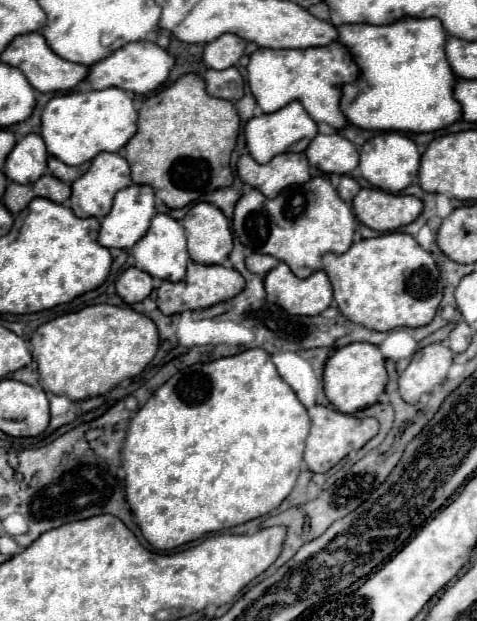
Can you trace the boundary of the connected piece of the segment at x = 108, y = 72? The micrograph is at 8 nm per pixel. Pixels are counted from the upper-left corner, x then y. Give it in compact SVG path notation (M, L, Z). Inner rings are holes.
M141 40L141 42L125 44L125 48L119 48L117 52L107 56L105 60L93 64L91 72L87 76L87 82L93 90L115 86L115 88L121 88L121 90L127 90L127 92L147 94L147 92L157 90L169 78L169 72L171 72L173 66L175 66L173 54L169 54L165 48L157 46L155 42Z

